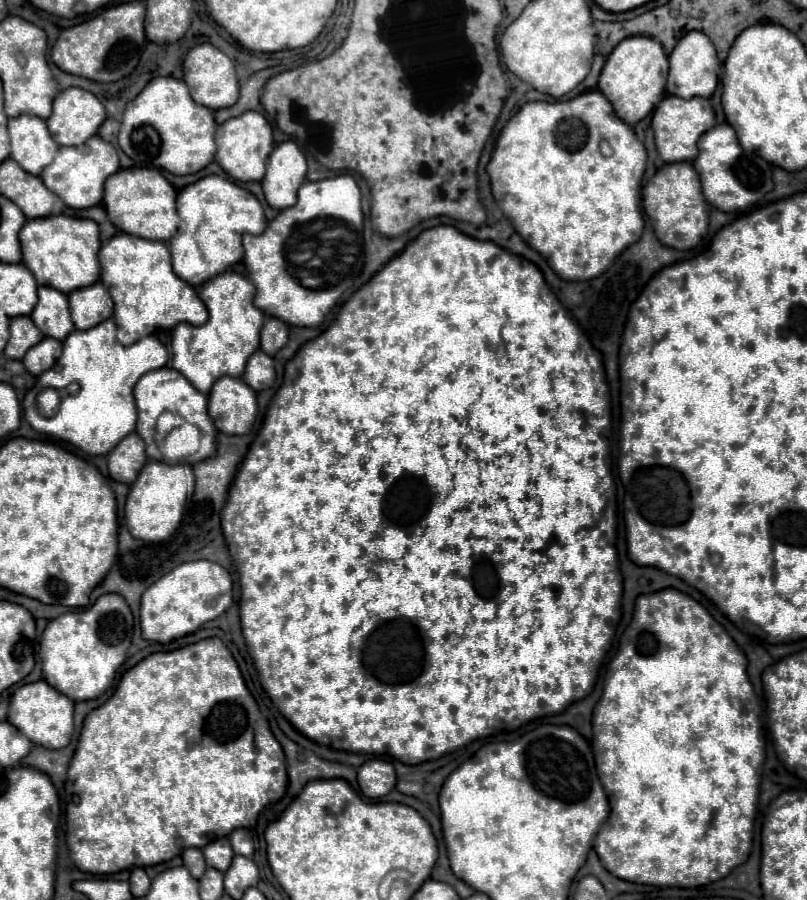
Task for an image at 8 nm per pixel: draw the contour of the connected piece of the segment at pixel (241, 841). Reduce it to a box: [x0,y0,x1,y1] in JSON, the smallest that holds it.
[229,829,253,857]

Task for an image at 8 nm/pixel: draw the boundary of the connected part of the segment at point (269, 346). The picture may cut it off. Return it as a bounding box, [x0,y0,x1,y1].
[261,317,289,355]

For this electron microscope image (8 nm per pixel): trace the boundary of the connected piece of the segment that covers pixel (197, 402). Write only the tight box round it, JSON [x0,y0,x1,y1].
[133,367,215,461]

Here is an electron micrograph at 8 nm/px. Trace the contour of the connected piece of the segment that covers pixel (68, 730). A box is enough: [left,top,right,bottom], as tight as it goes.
[7,679,73,749]

